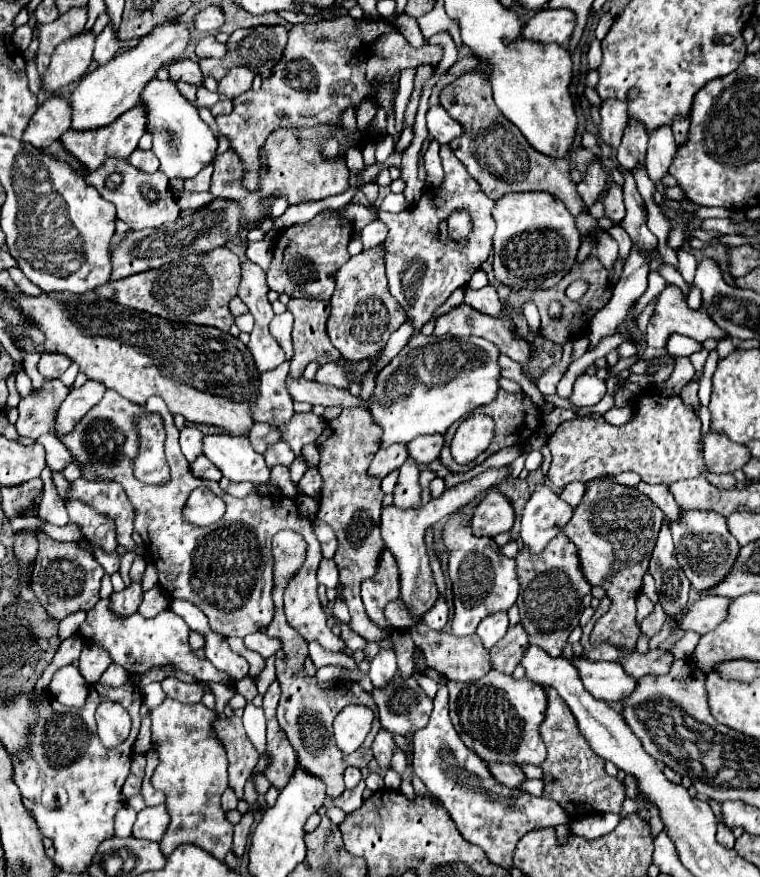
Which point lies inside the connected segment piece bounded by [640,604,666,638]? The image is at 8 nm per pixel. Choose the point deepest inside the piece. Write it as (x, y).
(651, 625)

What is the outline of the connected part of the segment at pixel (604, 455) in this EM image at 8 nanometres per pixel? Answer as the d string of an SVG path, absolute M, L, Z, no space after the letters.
M644 388L634 402L636 416L624 426L612 426L598 414L588 414L584 418L574 418L562 422L556 432L548 438L548 448L552 452L552 464L546 478L556 486L564 488L570 482L590 482L600 476L616 476L620 472L636 472L646 484L674 484L676 480L696 478L706 472L702 454L698 452L700 440L700 418L688 408L680 396L662 396L658 388Z

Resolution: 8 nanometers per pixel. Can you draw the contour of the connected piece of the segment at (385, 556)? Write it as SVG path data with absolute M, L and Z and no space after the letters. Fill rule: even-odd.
M382 550L376 576L362 580L362 602L366 606L368 618L382 630L394 632L394 628L388 628L388 622L384 620L384 608L388 602L396 600L400 594L400 578L398 578L398 566L392 556L392 552Z

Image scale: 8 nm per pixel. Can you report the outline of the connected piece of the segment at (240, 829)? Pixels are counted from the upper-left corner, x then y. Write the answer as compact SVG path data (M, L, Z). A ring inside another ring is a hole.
M252 812L244 814L240 824L234 826L234 846L232 846L232 852L240 858L244 854L244 848L246 848L246 840L248 840L248 834L250 834L250 826L252 826Z

